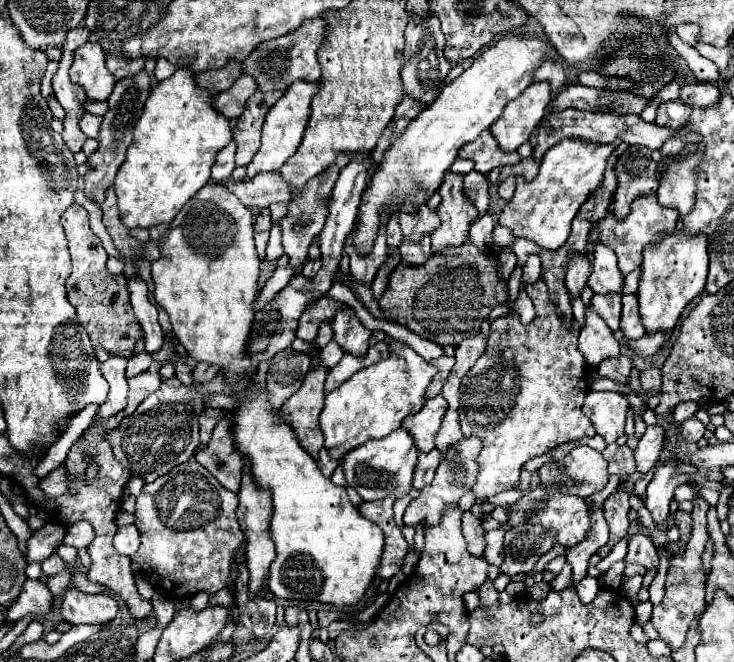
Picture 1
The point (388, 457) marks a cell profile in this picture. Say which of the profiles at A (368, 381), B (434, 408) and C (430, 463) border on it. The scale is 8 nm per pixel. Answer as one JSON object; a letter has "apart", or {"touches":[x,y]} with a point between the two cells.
{"A":{"touches":[367,441]},"B":{"touches":[411,439]},"C":{"touches":[414,470]}}

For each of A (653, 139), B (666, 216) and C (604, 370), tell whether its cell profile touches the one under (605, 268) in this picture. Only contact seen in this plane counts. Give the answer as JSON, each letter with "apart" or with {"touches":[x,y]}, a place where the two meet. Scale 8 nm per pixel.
{"A":"apart","B":{"touches":[612,251]},"C":"apart"}

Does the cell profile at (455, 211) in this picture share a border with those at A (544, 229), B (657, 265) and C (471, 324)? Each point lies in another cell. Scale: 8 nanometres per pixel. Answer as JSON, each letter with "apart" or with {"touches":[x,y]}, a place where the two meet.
{"A":"apart","B":"apart","C":{"touches":[451,248]}}

